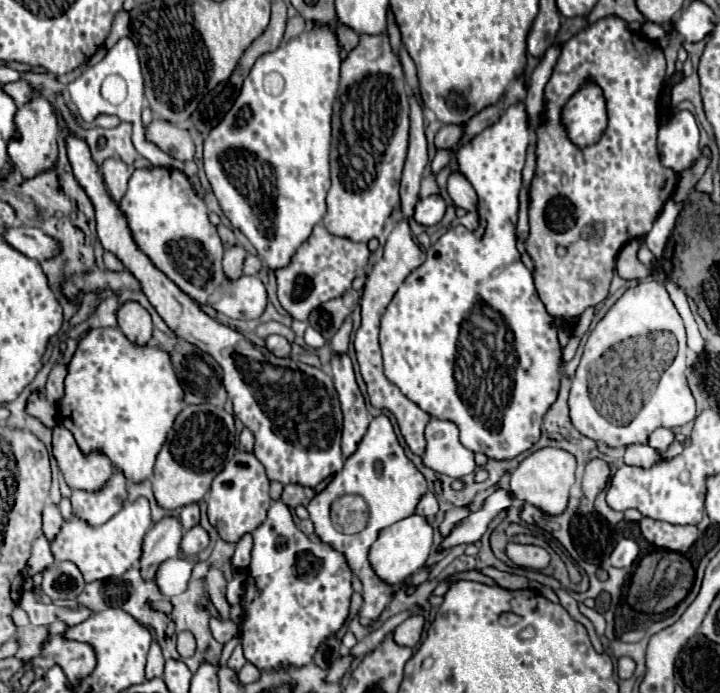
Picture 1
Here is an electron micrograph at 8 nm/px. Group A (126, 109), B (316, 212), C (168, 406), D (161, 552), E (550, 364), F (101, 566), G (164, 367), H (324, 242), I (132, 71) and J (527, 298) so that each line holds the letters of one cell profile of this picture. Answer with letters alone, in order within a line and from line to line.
A I
B
C G
D
E J
F
H

